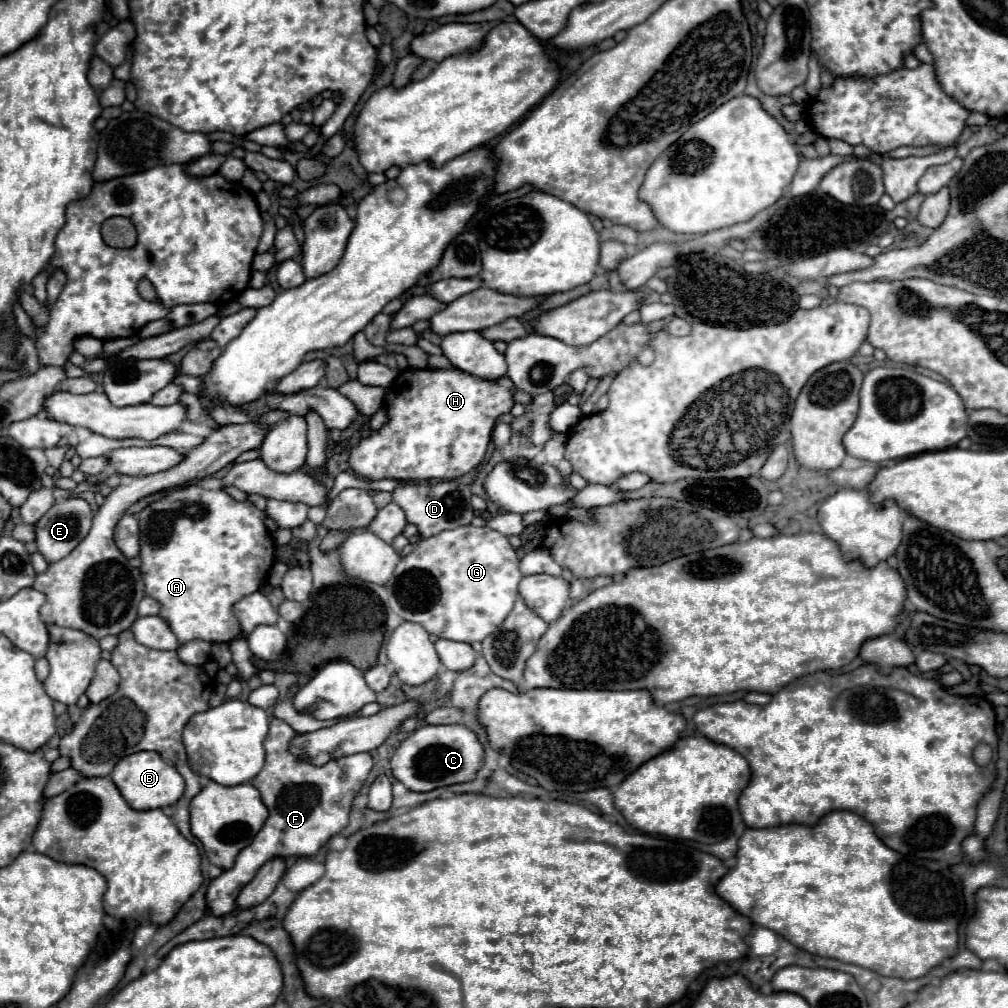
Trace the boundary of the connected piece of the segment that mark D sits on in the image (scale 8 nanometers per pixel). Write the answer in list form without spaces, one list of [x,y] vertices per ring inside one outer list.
[[[439,480],[439,482],[405,482],[393,490],[393,502],[403,508],[407,522],[415,524],[421,538],[435,536],[443,530],[453,530],[459,526],[471,524],[475,512],[469,506],[471,492],[467,484],[457,480]]]

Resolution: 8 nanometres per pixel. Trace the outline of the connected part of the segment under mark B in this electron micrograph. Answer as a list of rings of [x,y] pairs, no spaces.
[[[135,752],[131,756],[121,758],[111,772],[111,780],[119,788],[127,804],[135,810],[153,810],[171,806],[181,798],[185,788],[181,774],[169,762],[165,762],[157,752]]]

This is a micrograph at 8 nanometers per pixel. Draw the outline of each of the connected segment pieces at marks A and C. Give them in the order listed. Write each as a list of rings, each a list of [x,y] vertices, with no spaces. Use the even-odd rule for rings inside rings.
[[[183,486],[165,492],[157,502],[151,502],[139,512],[141,528],[141,576],[145,580],[145,594],[161,604],[159,616],[177,636],[179,644],[185,640],[209,640],[211,644],[231,642],[239,632],[233,604],[247,594],[257,592],[273,566],[275,546],[263,524],[263,512],[251,502],[237,502],[223,490],[205,490],[201,486]]]
[[[421,724],[401,742],[391,758],[393,776],[413,792],[429,792],[441,786],[469,782],[477,776],[485,760],[477,734],[463,724]]]

